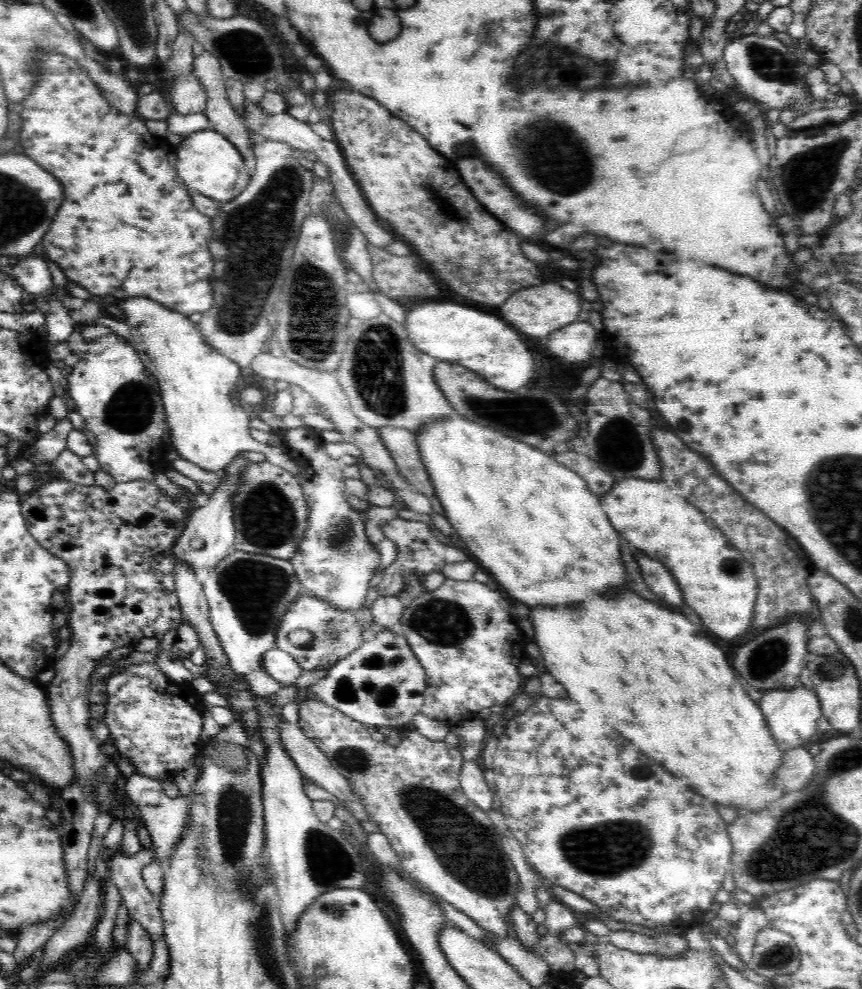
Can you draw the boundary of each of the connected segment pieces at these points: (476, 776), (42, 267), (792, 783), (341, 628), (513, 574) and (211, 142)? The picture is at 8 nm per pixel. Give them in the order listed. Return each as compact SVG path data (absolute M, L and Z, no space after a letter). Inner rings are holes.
M463 760L463 766L460 770L459 783L464 794L470 801L477 804L482 810L488 811L494 809L493 791L484 780L484 767L480 761L466 762Z
M34 254L22 258L8 268L9 276L27 293L41 295L52 288L52 274L46 260Z
M807 746L792 747L783 754L782 785L787 792L800 791L814 774L814 759Z
M300 594L298 598L292 601L290 608L283 616L283 621L280 622L278 636L276 637L276 647L292 655L300 663L303 671L318 669L320 673L325 674L325 671L337 659L347 655L349 651L356 650L371 634L368 628L362 629L359 617L359 612L342 613L340 610L333 608L333 605L329 605L311 594ZM294 629L308 629L313 634L313 641L304 646L292 645L288 641L288 634Z
M458 414L452 417L452 422L438 422L414 434L420 459L434 487L434 496L444 509L443 515L460 540L466 542L480 567L515 601L530 608L568 608L586 602L592 594L614 594L626 588L620 534L604 513L600 499L579 474L559 464L543 450L466 421Z
M212 128L189 134L176 146L175 151L176 172L191 193L223 203L242 194L249 185L250 175L243 154L223 134Z

